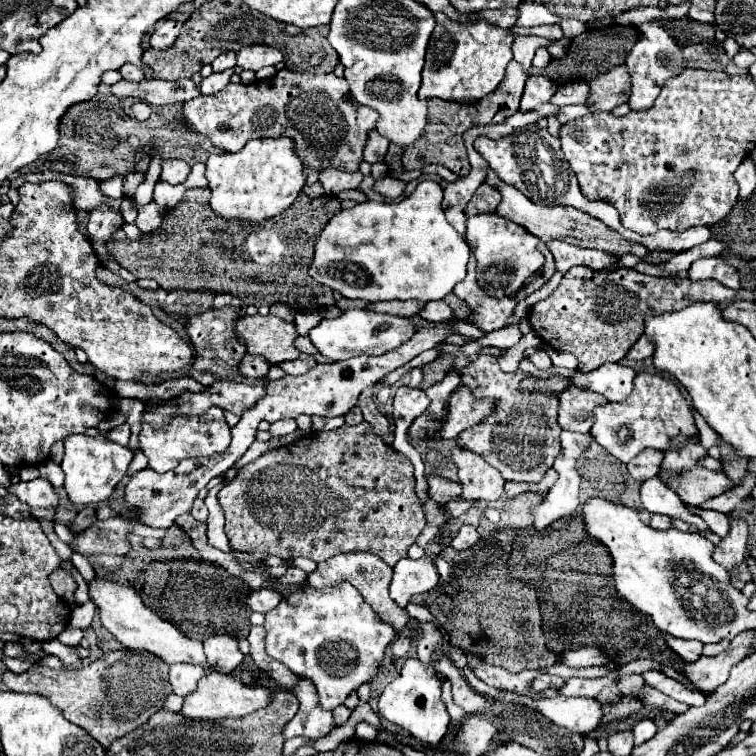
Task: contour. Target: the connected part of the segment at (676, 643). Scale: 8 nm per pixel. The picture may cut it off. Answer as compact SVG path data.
M665 635L665 641L667 645L677 653L681 655L687 663L693 663L701 657L701 651L703 651L703 645L699 641L687 641L687 639L677 639L677 637L671 637L671 635Z

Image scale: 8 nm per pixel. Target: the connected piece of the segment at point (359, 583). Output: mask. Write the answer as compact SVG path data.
M341 553L341 555L327 559L327 561L321 561L317 565L317 569L307 575L307 585L317 587L317 589L325 589L325 587L339 585L341 581L349 581L353 587L359 589L363 599L367 603L371 603L373 611L383 619L383 623L389 623L397 633L397 629L403 629L411 617L407 615L405 609L397 607L397 603L393 603L393 599L389 597L391 575L393 575L393 569L373 553Z

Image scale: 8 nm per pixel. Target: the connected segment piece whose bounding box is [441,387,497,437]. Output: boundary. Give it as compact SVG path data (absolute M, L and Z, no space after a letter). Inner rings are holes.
M459 387L449 399L449 415L441 429L441 437L457 437L461 431L481 423L495 411L497 399L479 399L469 387Z

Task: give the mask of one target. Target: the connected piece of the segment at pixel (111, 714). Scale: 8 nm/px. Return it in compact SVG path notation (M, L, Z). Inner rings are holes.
M127 649L105 653L91 665L77 671L57 671L45 665L33 665L25 673L5 671L3 683L7 689L19 693L37 693L47 697L53 707L63 711L67 721L85 729L95 741L101 743L103 749L107 749L117 737L127 735L163 707L165 697L171 693L167 671L169 665L161 663L155 655Z

